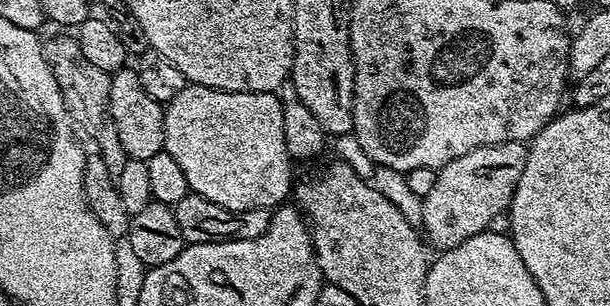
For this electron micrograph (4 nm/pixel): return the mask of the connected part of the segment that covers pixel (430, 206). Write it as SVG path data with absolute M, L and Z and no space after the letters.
M500 142L496 146L483 146L477 150L466 152L466 156L458 156L445 166L436 170L434 188L421 201L420 226L422 234L429 243L437 246L437 251L453 250L468 238L483 234L488 230L490 220L494 216L505 213L511 207L512 197L518 188L518 180L522 180L522 172L528 163L528 146L523 142Z

